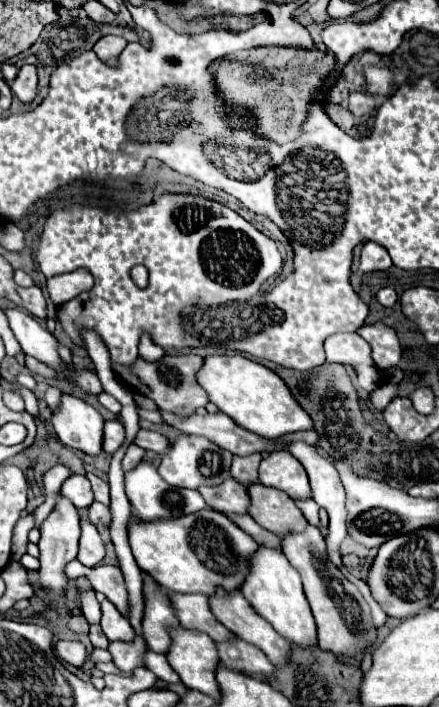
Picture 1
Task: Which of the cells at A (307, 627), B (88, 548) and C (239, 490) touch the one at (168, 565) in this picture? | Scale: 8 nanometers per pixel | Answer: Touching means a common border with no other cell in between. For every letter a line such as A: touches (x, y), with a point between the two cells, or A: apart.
A: touches (249, 568)
B: apart
C: touches (216, 510)

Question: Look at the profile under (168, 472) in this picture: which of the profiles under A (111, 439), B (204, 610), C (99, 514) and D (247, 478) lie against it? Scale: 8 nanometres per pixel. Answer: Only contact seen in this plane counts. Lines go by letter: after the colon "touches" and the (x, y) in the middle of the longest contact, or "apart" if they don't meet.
A: apart
B: apart
C: apart
D: touches (230, 466)

